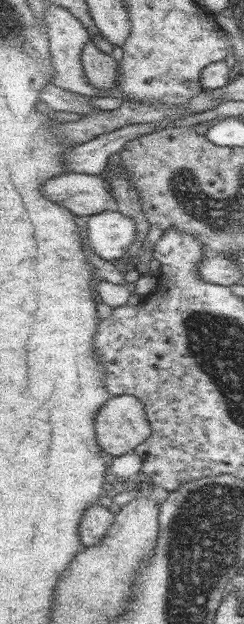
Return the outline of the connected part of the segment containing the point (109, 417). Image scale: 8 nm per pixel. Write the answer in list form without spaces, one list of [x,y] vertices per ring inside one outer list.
[[[135,395],[113,396],[97,416],[97,433],[102,448],[114,458],[135,451],[152,437],[153,428],[145,404]]]

